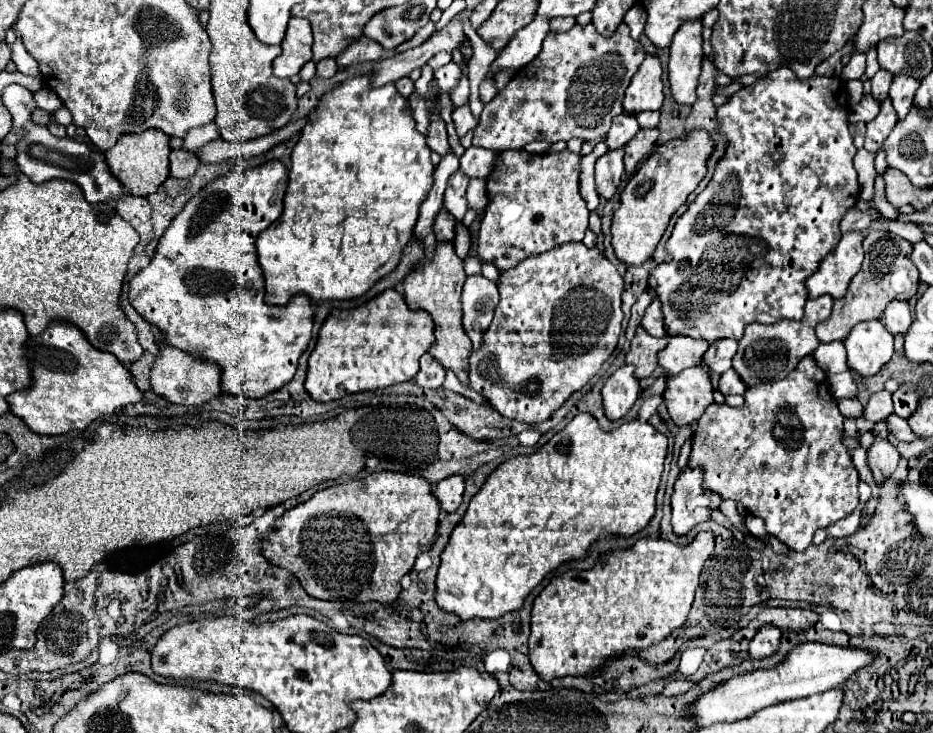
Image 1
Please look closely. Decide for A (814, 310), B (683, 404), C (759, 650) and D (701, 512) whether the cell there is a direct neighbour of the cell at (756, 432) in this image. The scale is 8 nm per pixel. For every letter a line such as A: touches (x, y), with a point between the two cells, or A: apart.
A: touches (778, 379)
B: touches (703, 412)
C: apart
D: touches (703, 480)

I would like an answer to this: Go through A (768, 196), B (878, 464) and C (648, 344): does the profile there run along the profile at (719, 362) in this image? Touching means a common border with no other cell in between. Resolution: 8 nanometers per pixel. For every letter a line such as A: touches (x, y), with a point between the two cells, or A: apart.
A: touches (723, 338)
B: apart
C: apart

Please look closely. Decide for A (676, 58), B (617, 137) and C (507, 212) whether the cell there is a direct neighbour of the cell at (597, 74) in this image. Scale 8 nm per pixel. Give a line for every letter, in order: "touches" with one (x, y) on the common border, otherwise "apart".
A: apart
B: touches (611, 123)
C: touches (510, 148)

